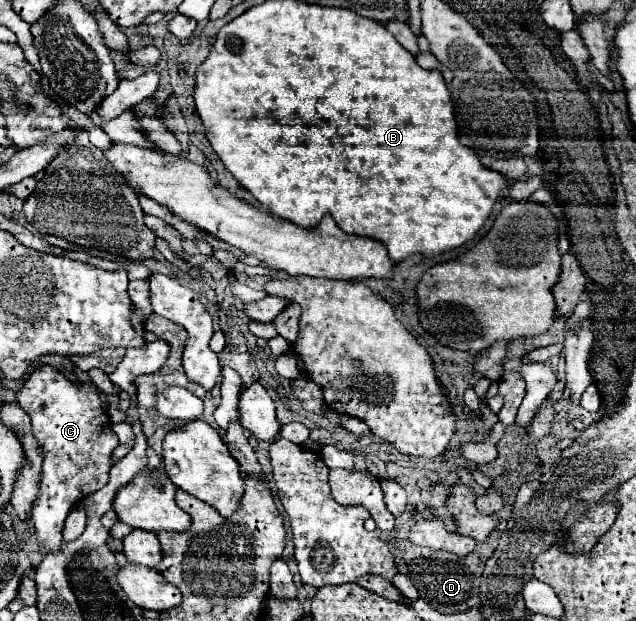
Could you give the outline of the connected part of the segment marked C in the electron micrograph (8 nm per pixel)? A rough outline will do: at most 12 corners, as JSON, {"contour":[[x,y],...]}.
{"contour":[[47,364],[17,392],[43,446],[31,510],[61,550],[69,510],[107,484],[117,446],[97,390]]}

